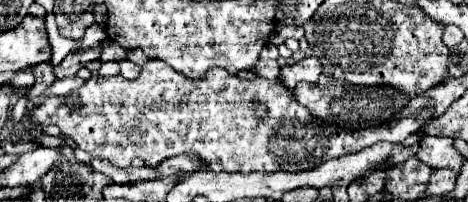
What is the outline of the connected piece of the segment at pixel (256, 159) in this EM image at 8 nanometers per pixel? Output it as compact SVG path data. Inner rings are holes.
M160 62L144 64L136 80L126 80L120 74L110 78L92 74L92 78L86 80L80 90L72 92L72 96L76 98L74 108L70 108L68 96L46 98L42 106L30 110L28 114L30 122L42 128L56 124L62 130L62 134L72 138L80 150L86 150L92 158L106 158L118 168L130 166L134 158L142 158L148 166L156 168L166 158L184 152L196 152L208 162L208 168L214 172L274 172L274 170L304 172L308 168L314 168L314 164L340 158L348 152L360 152L362 148L368 148L380 140L394 142L394 144L402 142L410 134L418 132L424 124L428 124L428 120L434 118L434 108L428 104L426 108L420 108L416 116L402 118L392 126L342 130L312 116L306 106L300 106L296 102L292 92L280 80L266 80L260 76L256 80L240 80L238 76L230 74L224 68L210 68L204 74L204 78L188 80L180 76L172 66ZM258 102L268 108L268 114L264 118L258 118L254 114Z

